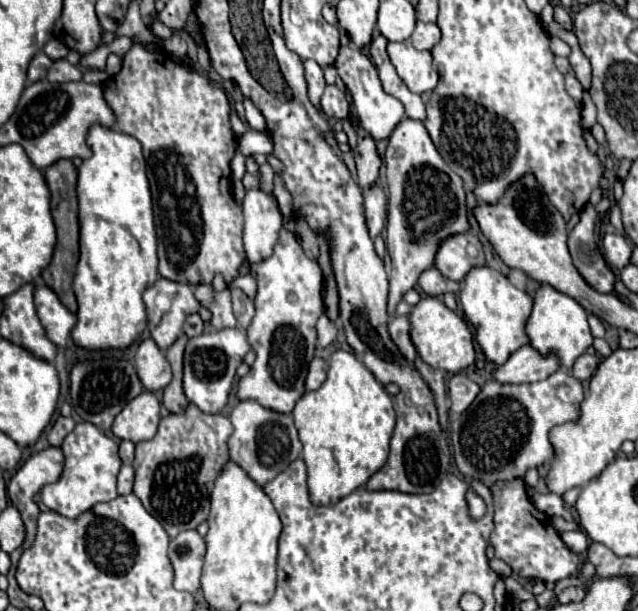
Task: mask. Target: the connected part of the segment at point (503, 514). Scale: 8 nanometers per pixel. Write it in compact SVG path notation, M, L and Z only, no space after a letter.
M521 478L495 482L489 486L489 490L493 494L495 506L495 528L491 532L491 544L495 548L495 556L507 562L513 574L519 574L527 580L537 578L543 582L557 582L579 574L581 562L577 554L563 544L559 534L551 526L551 518L531 504L525 482Z

